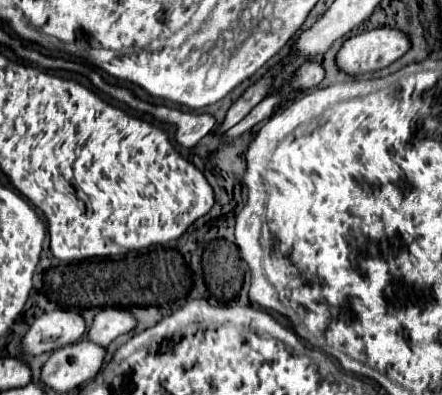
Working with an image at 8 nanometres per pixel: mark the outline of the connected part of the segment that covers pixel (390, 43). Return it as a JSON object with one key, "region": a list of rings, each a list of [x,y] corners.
{"region":[[[374,28],[348,38],[336,54],[338,70],[358,76],[386,68],[410,48],[410,40],[392,28]]]}

